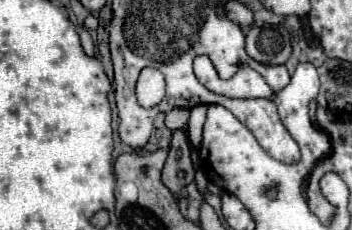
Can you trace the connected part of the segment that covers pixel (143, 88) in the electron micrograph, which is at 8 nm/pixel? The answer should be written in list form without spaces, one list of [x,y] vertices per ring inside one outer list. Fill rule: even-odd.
[[[145,67],[137,79],[135,93],[143,107],[155,107],[165,93],[165,77],[153,67]]]

